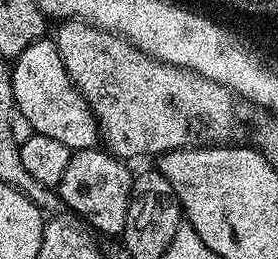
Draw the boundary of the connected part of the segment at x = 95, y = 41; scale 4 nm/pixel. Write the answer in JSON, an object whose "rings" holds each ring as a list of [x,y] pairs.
{"rings":[[[66,20],[61,23],[58,35],[52,41],[58,46],[60,60],[73,80],[74,86],[84,96],[84,100],[98,121],[100,142],[115,158],[131,160],[142,158],[145,154],[161,156],[170,150],[181,150],[197,143],[203,134],[206,140],[226,140],[234,130],[238,118],[236,95],[228,88],[208,80],[191,70],[162,62],[151,54],[145,54],[126,38],[91,26],[88,22]]]}

